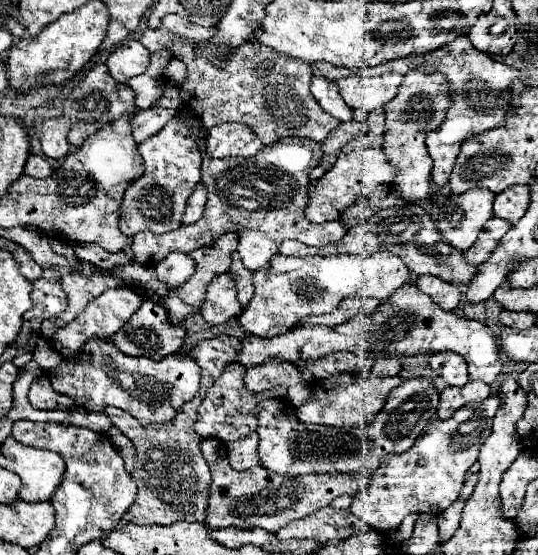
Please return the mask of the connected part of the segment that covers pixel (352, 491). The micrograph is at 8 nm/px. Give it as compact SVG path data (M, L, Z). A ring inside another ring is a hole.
M218 439L202 441L202 455L212 473L212 489L210 489L210 507L208 521L210 529L220 527L238 527L238 529L266 529L276 533L290 521L302 519L320 507L330 505L340 495L356 497L362 489L370 487L370 473L352 473L352 475L330 475L330 473L314 473L314 475L298 475L286 477L272 473L264 467L254 467L250 471L234 471L228 465L228 457L224 455L224 445Z

